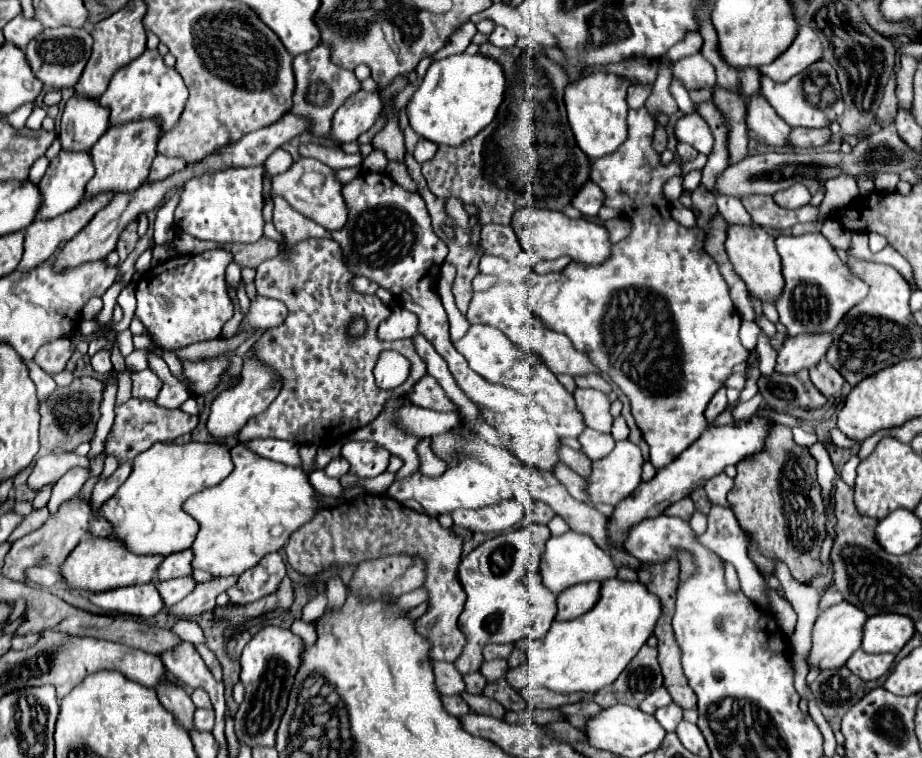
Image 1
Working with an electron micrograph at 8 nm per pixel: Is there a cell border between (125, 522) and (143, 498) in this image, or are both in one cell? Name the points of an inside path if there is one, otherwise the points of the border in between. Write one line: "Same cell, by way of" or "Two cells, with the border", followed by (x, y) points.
Same cell, by way of (138, 511)

